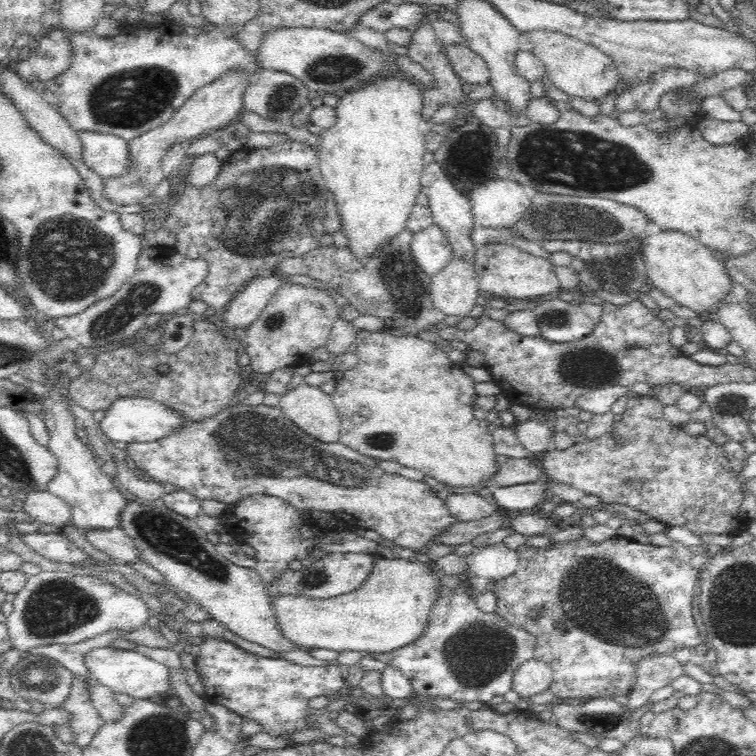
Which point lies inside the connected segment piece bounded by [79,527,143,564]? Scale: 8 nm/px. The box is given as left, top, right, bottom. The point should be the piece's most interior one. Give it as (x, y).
(114, 542)

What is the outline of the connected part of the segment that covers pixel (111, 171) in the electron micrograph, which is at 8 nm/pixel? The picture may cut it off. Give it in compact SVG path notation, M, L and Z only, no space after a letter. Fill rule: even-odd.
M80 132L82 156L86 166L103 179L115 177L129 171L129 141L112 134Z

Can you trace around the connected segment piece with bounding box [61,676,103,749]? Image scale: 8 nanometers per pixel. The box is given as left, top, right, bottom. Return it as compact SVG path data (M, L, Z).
M74 676L70 694L61 704L61 709L71 716L69 727L73 732L73 742L85 749L95 737L103 720L90 700L86 683L80 677Z

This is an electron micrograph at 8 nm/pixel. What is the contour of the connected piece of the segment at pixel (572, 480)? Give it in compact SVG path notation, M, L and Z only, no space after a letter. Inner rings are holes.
M652 393L648 396L632 395L626 410L614 422L612 430L598 438L574 443L570 448L558 450L552 446L542 456L534 457L539 462L544 478L555 482L568 484L572 488L583 490L586 494L598 496L602 503L609 508L609 504L626 504L632 510L644 512L650 519L666 522L669 526L686 527L695 535L703 534L730 534L741 528L740 505L744 493L738 482L737 474L726 459L721 445L714 444L705 436L690 437L684 433L681 426L673 425L664 418L664 405ZM616 436L626 439L626 442L617 444ZM630 479L642 481L640 488L631 488L627 482ZM684 508L700 508L700 516L689 522L682 516Z

